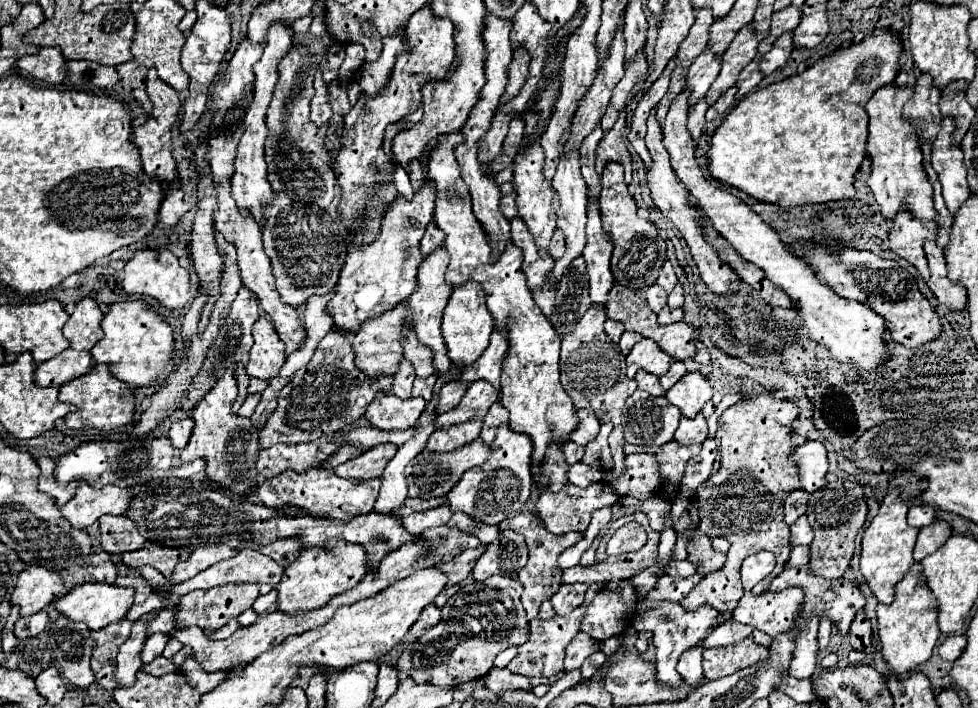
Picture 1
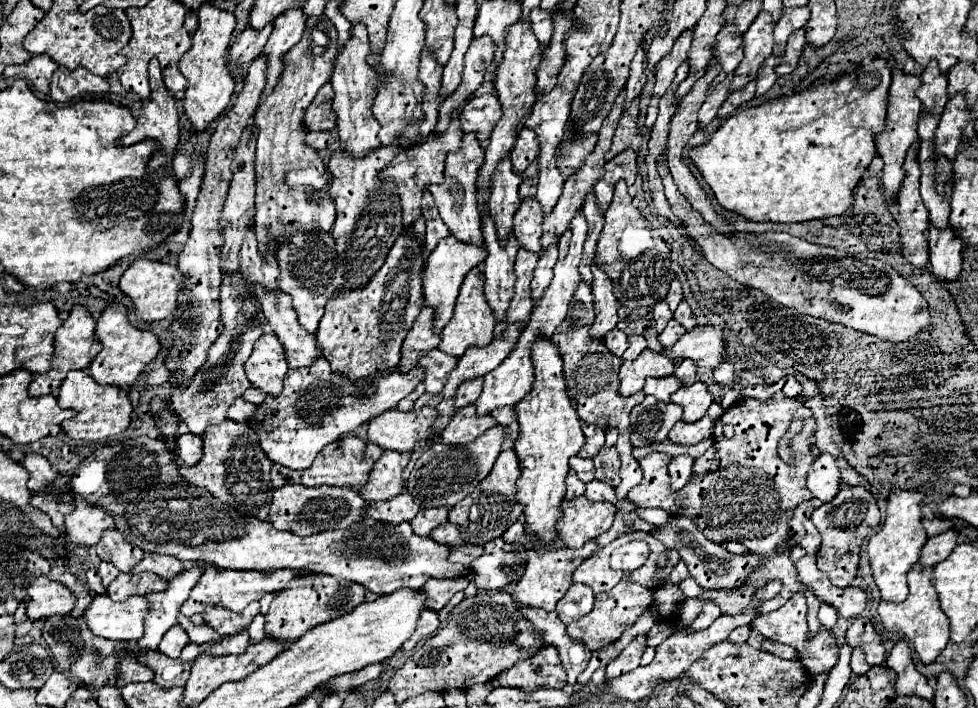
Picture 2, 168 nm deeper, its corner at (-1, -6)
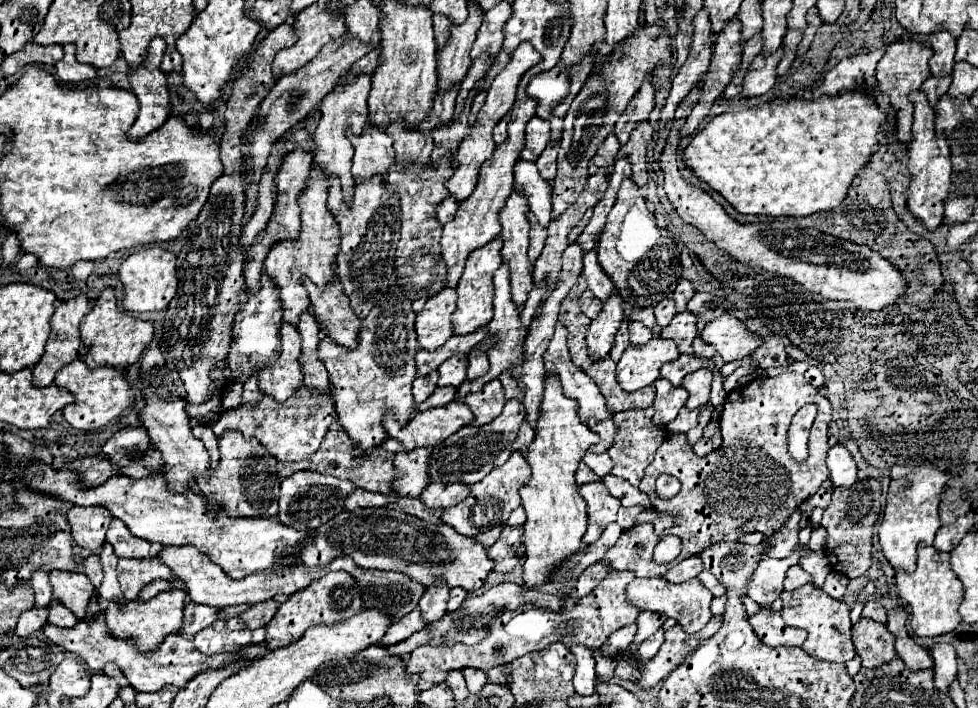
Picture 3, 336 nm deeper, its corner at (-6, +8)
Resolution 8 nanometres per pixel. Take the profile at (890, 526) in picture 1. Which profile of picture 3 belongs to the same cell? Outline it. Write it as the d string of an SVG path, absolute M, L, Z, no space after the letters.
M895 465L891 467L891 485L887 493L885 513L879 525L879 543L883 547L883 555L893 565L893 569L913 571L917 561L917 545L933 543L937 529L941 527L939 521L939 503L945 493L945 483L949 475L939 471L933 465Z

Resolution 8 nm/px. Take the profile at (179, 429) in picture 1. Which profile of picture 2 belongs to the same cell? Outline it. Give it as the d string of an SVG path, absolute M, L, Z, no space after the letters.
M186 433L186 435L178 435L176 437L176 451L174 455L184 461L184 465L192 465L200 461L202 455L202 439L198 435Z

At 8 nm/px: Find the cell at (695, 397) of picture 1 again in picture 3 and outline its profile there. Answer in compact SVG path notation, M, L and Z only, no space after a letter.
M709 369L693 371L693 373L689 373L689 375L683 379L683 387L685 387L687 393L689 393L689 399L687 399L687 403L685 403L687 409L699 409L699 407L703 407L703 405L709 401L711 379L713 379L713 373L711 373Z

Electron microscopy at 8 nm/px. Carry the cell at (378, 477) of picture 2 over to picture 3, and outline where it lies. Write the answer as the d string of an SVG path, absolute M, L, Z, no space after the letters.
M415 449L395 455L395 465L401 469L401 481L397 481L395 491L405 497L419 497L429 485L429 449Z

